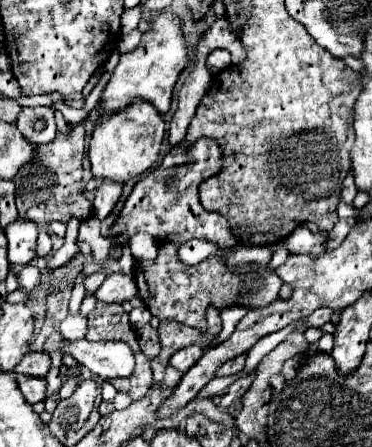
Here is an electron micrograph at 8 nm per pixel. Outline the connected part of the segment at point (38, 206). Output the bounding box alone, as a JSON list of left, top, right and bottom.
[16,125,92,225]

